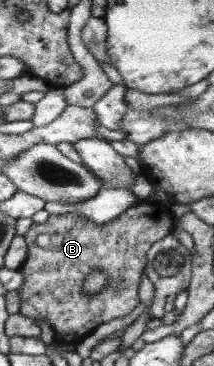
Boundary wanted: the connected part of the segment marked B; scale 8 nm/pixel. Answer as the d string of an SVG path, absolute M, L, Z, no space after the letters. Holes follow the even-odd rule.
M145 199L137 200L135 205L119 215L115 221L95 225L93 221L81 217L79 213L50 215L45 224L31 224L24 234L28 246L28 255L24 265L19 269L23 276L23 285L19 289L20 309L23 316L30 316L40 325L46 320L55 332L57 343L77 345L92 333L102 322L129 314L139 306L139 284L145 276L146 254L151 245L169 235L176 226L177 220L171 215L171 208ZM93 272L107 272L107 285L97 292L88 294L83 282Z

